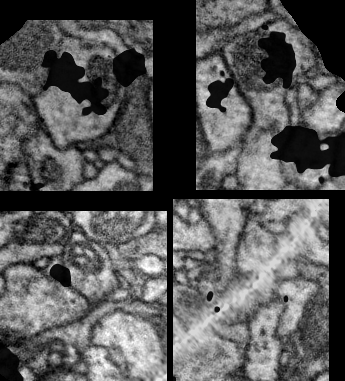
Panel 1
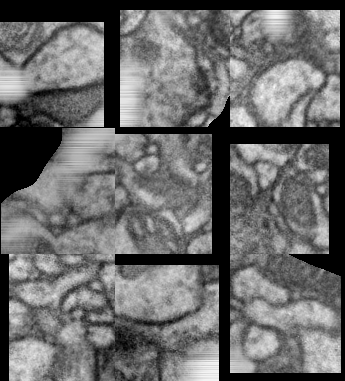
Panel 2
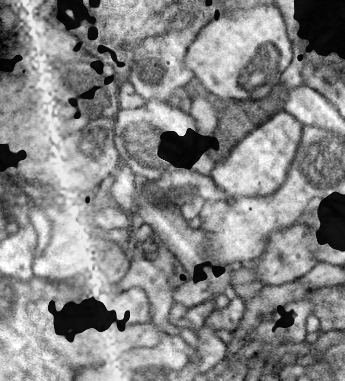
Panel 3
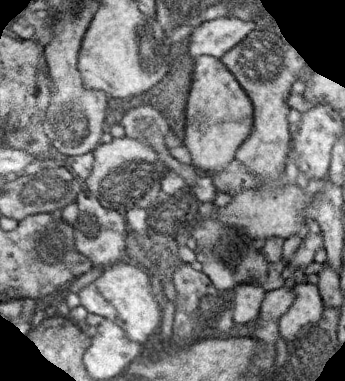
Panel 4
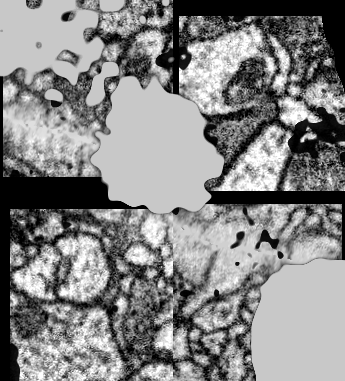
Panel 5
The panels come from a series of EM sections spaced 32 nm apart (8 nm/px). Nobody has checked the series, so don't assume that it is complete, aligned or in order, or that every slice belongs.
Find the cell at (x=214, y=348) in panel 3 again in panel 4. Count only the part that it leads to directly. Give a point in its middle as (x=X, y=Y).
(x=330, y=285)

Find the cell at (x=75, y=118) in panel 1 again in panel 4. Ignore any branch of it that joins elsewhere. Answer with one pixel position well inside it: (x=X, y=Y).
(x=125, y=52)

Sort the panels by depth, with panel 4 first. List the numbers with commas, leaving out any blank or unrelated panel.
4, 2, 3, 5, 1

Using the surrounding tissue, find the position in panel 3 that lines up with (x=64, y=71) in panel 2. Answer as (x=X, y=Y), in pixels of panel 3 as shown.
(x=262, y=146)

